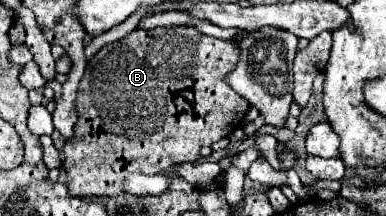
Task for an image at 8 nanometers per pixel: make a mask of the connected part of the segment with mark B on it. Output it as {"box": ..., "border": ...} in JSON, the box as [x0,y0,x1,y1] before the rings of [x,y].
{"box":[62,26,250,198],"border":[[[172,26],[172,28],[154,28],[154,30],[134,30],[130,32],[126,38],[112,42],[108,46],[104,46],[86,66],[84,78],[80,80],[78,86],[78,96],[76,96],[76,112],[78,112],[78,120],[74,124],[74,136],[70,140],[66,140],[62,154],[64,154],[64,170],[66,170],[66,186],[68,192],[76,198],[116,198],[124,192],[124,180],[126,176],[140,172],[140,174],[160,174],[160,172],[172,172],[176,170],[178,164],[184,162],[196,162],[200,158],[200,148],[202,146],[212,146],[214,142],[218,142],[220,138],[228,136],[246,116],[250,104],[246,104],[246,100],[242,100],[242,96],[238,96],[230,86],[226,86],[224,76],[228,74],[228,70],[232,70],[232,66],[238,62],[238,48],[228,42],[228,40],[218,40],[206,34],[200,34],[196,28],[192,26]]]}

